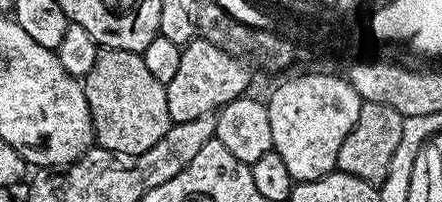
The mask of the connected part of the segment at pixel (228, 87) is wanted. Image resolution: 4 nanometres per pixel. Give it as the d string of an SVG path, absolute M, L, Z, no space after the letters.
M193 39L182 48L182 60L174 79L166 86L166 107L173 123L186 123L198 115L216 113L234 99L245 96L248 89L248 69L243 60L222 51L213 43Z

